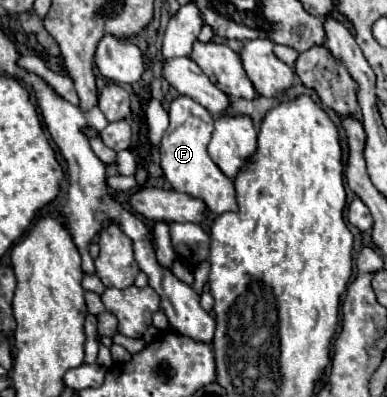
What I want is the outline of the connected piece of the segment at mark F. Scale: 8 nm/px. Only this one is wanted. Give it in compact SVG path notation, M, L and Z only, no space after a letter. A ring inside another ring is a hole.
M180 95L170 103L168 109L170 115L170 127L166 129L162 137L160 147L160 159L162 159L162 171L166 181L180 193L188 193L192 197L198 197L206 201L208 211L214 215L222 215L226 211L236 211L236 197L234 197L234 183L216 167L216 163L210 159L206 147L212 137L212 115L194 99Z

